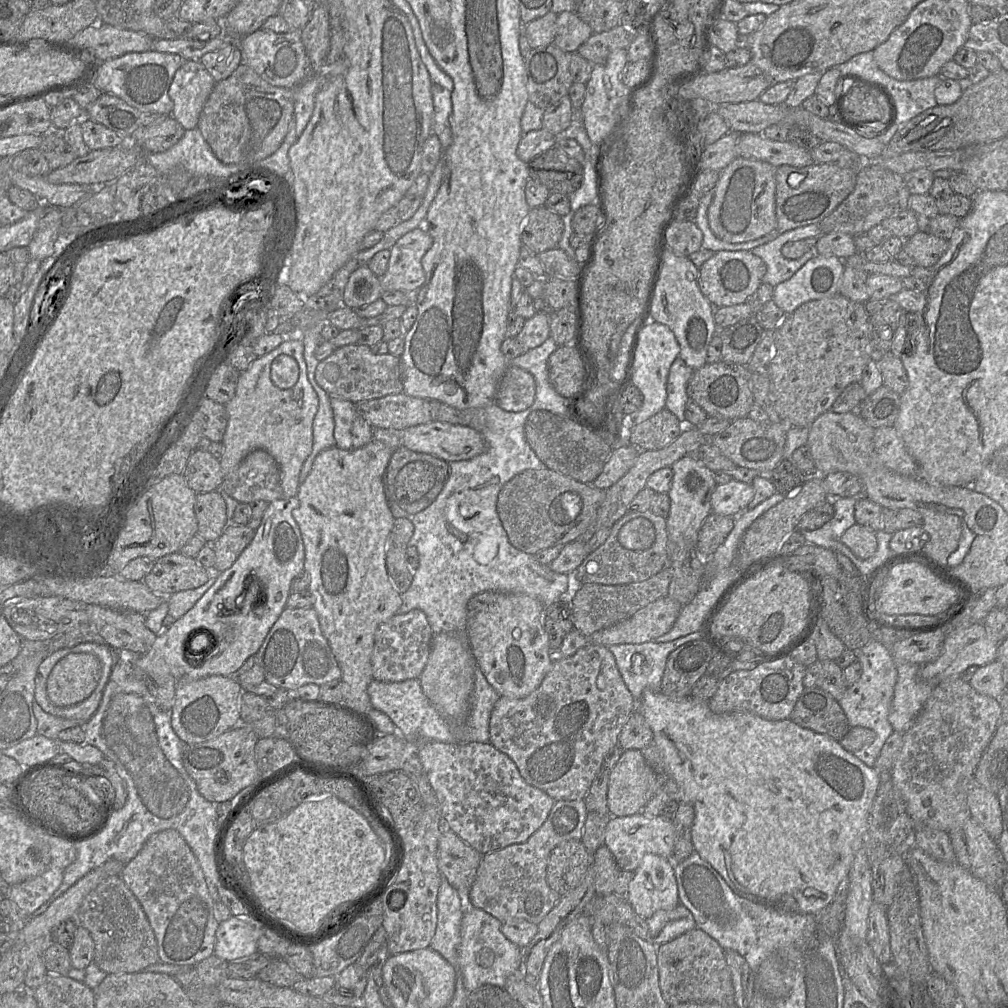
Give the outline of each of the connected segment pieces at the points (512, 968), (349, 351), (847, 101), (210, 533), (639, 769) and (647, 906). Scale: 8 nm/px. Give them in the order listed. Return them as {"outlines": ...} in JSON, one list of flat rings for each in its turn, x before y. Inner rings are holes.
{"outlines":[[[462,894,461,898,465,911,461,923,458,963,464,986,468,992,487,984,504,989,507,978,520,968,523,946,513,943,502,933,503,922,483,909,474,907,468,894]],[[347,345,337,348,326,359,319,361,315,378,330,397,338,397,355,404,403,392,400,358,390,353,376,355,366,345]],[[860,82,843,96,842,111,847,120,871,130,874,122,891,119,893,103,886,93]],[[221,490,197,493,194,511,197,535,207,544,214,543,228,525,227,507]],[[640,750,623,751,610,773,607,793,609,814,623,817,641,813,663,784,664,779,647,764]],[[646,854,633,871,625,898,645,920,659,910,676,907,679,898,674,862,656,854]]]}

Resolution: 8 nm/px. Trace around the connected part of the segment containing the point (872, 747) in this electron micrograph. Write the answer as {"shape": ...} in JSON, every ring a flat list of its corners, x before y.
{"shape":[[872,639,865,646,854,651,862,665,862,675,858,681,848,687,839,703,847,716,850,728,865,727,876,733,875,740,869,746,852,753,873,768,885,741,894,732,889,722,889,712,898,674,889,648,880,641]]}

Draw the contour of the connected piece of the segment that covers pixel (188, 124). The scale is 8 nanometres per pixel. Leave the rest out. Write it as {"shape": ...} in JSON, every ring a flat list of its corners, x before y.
{"shape":[[187,60,177,69,168,94,173,102,171,116,184,130,197,127,200,113,215,84,200,61]]}

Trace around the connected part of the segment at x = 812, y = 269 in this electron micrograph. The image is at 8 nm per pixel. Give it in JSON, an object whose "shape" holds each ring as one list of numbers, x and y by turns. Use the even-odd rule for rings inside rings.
{"shape":[[815,255,790,279,774,287,772,300,785,313,802,304,839,294,844,261,836,256]]}

